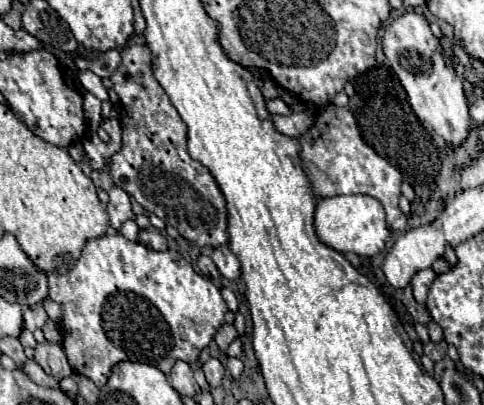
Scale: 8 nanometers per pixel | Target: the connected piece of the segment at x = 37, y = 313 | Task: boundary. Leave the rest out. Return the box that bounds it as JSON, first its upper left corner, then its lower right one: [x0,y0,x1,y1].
[24,306,48,332]

